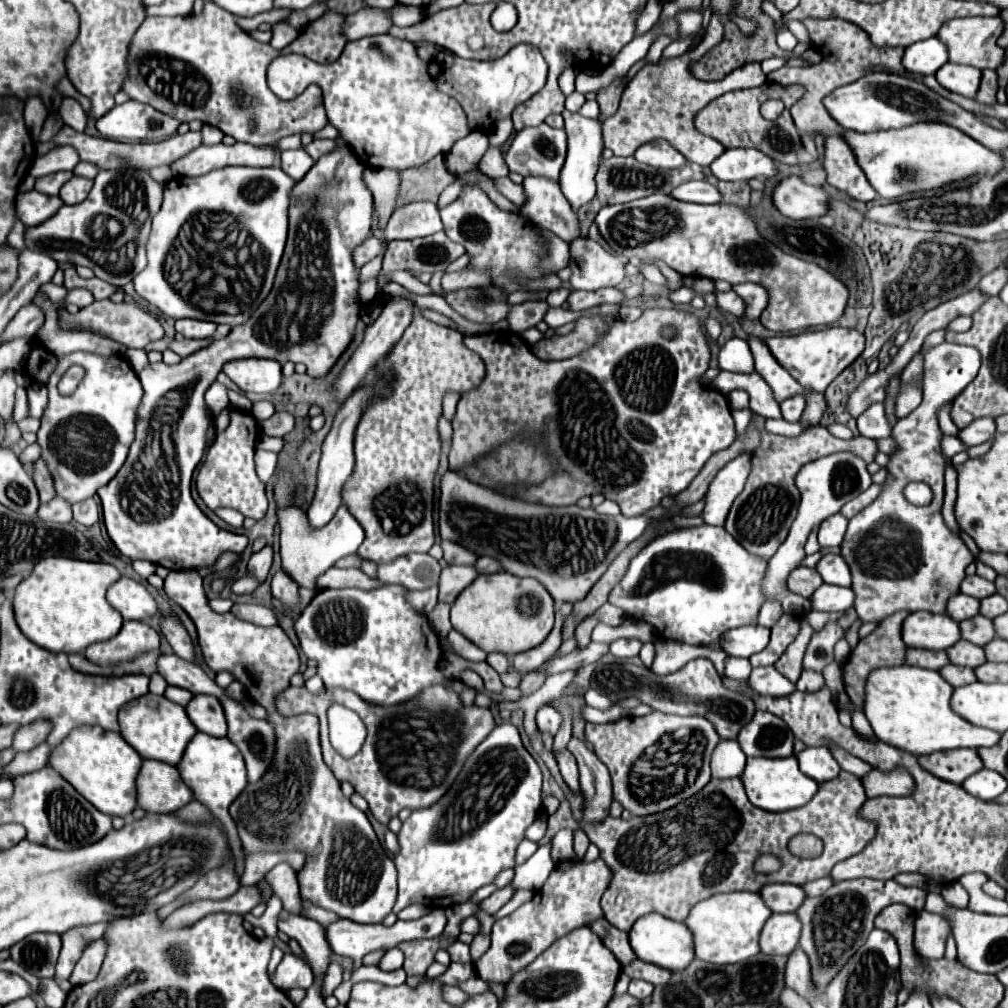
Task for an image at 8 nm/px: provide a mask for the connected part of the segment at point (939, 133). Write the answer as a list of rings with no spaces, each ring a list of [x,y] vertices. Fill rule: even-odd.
[[[917,122],[901,130],[885,130],[877,134],[853,134],[853,130],[843,130],[843,136],[869,184],[873,184],[875,192],[887,200],[895,200],[903,194],[935,190],[971,176],[995,174],[1003,166],[1003,158],[997,152],[977,144],[965,132],[941,122]]]

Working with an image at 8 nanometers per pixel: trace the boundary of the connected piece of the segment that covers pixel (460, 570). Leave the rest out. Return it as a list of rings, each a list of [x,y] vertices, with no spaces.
[[[447,566],[439,580],[439,602],[453,604],[453,600],[477,578],[473,566]]]

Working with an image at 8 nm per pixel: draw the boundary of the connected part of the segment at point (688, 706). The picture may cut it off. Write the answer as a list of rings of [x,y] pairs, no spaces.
[[[695,658],[687,662],[677,672],[657,676],[645,666],[637,666],[631,662],[613,662],[613,664],[597,664],[593,676],[591,676],[591,688],[605,694],[613,704],[617,704],[623,698],[639,698],[641,704],[651,706],[653,710],[661,710],[667,714],[701,714],[713,722],[717,734],[721,738],[735,738],[739,730],[753,718],[755,704],[731,690],[725,690],[725,686],[719,680],[719,674],[711,660]]]

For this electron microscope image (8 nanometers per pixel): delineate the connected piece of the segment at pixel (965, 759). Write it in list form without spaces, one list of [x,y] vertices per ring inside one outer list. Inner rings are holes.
[[[971,748],[933,752],[929,756],[919,756],[917,760],[921,768],[927,770],[929,774],[955,784],[963,784],[965,778],[969,778],[971,774],[983,768],[983,762],[977,756],[977,750],[971,750]]]

